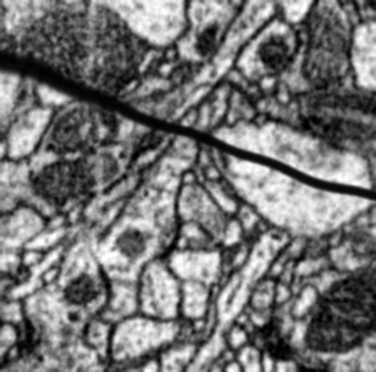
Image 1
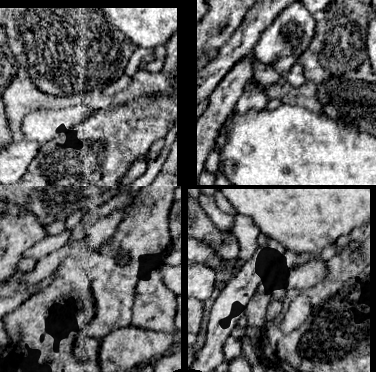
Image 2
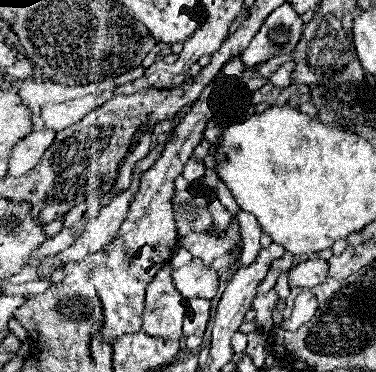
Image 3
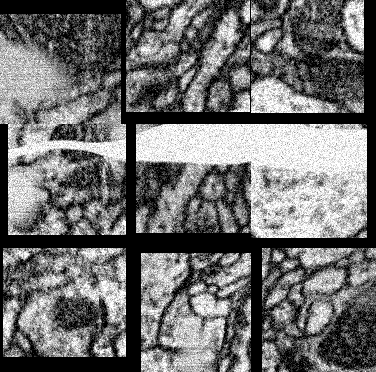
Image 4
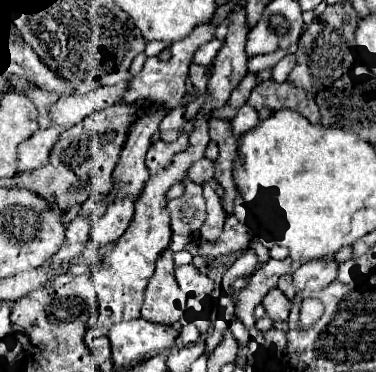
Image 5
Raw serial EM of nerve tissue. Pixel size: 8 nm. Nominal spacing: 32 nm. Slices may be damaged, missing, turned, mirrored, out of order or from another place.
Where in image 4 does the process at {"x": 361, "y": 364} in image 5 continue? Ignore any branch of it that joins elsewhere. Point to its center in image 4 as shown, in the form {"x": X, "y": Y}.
{"x": 370, "y": 336}

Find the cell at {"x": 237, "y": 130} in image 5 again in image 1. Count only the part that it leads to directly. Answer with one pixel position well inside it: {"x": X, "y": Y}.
{"x": 242, "y": 107}

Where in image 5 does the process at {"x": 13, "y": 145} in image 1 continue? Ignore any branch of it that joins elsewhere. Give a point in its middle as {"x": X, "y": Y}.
{"x": 34, "y": 153}

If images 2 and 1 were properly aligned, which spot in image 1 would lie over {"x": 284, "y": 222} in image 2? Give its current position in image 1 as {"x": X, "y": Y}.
{"x": 288, "y": 211}

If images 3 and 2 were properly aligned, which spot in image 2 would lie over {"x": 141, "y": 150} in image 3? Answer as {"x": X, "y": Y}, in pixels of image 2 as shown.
{"x": 138, "y": 169}

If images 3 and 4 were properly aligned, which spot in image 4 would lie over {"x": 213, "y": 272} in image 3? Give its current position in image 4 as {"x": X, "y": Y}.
{"x": 227, "y": 296}

